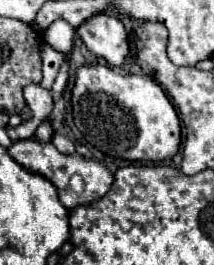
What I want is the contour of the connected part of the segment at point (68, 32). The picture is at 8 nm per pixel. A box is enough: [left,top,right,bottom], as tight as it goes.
[44,18,74,54]

